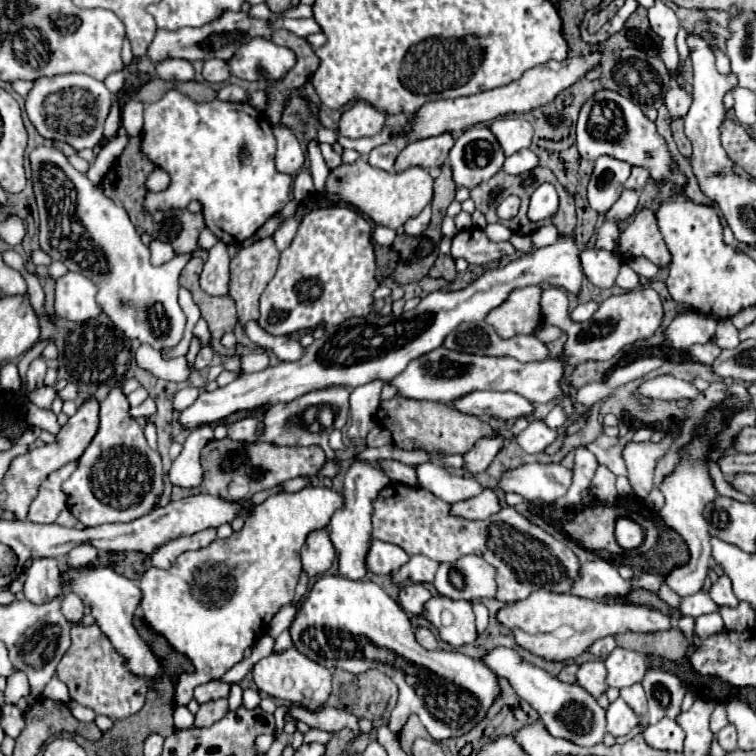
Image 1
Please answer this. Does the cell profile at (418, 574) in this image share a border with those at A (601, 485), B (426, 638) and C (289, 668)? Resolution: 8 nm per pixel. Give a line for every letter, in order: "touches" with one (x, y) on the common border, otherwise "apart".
A: apart
B: apart
C: apart

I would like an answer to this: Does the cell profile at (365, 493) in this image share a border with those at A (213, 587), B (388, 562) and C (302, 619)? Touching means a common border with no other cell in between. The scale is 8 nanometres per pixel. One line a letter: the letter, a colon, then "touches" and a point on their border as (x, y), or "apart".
A: touches (337, 510)
B: touches (366, 555)
C: touches (350, 578)

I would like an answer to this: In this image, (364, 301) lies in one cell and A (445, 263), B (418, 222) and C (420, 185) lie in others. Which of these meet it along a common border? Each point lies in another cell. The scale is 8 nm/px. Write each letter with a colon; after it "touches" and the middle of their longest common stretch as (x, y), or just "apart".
A: apart
B: apart
C: touches (358, 212)

